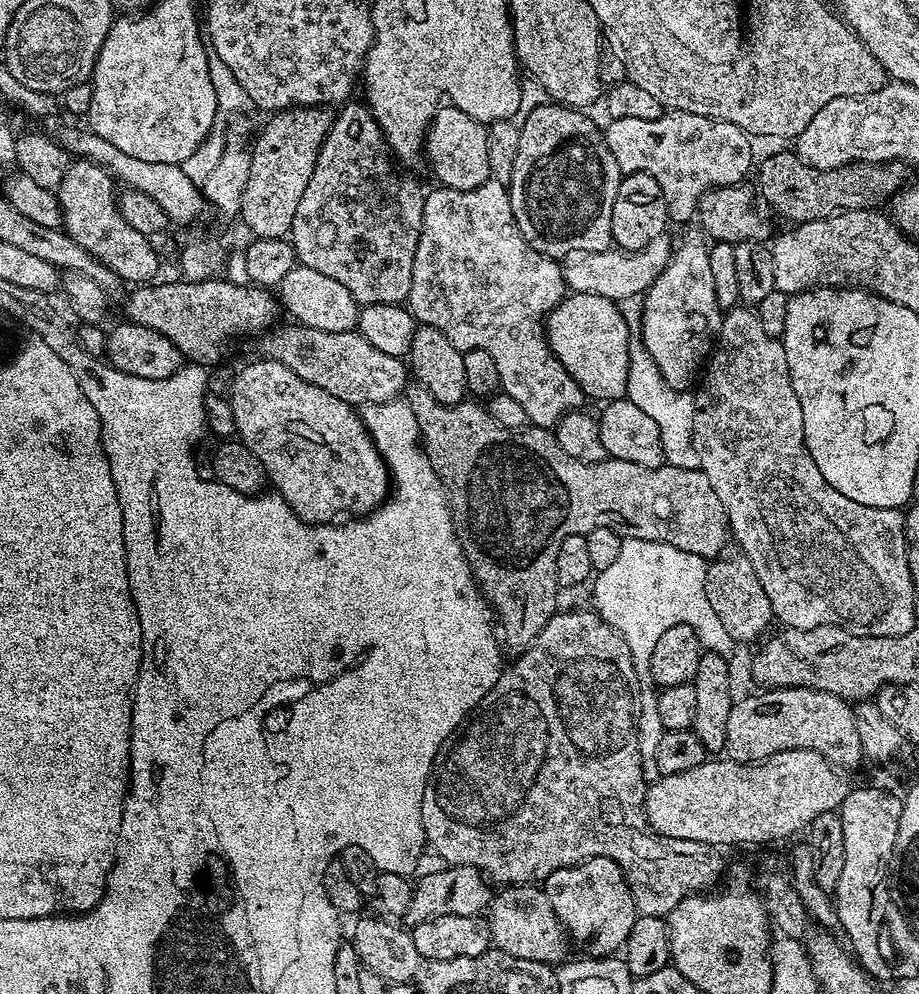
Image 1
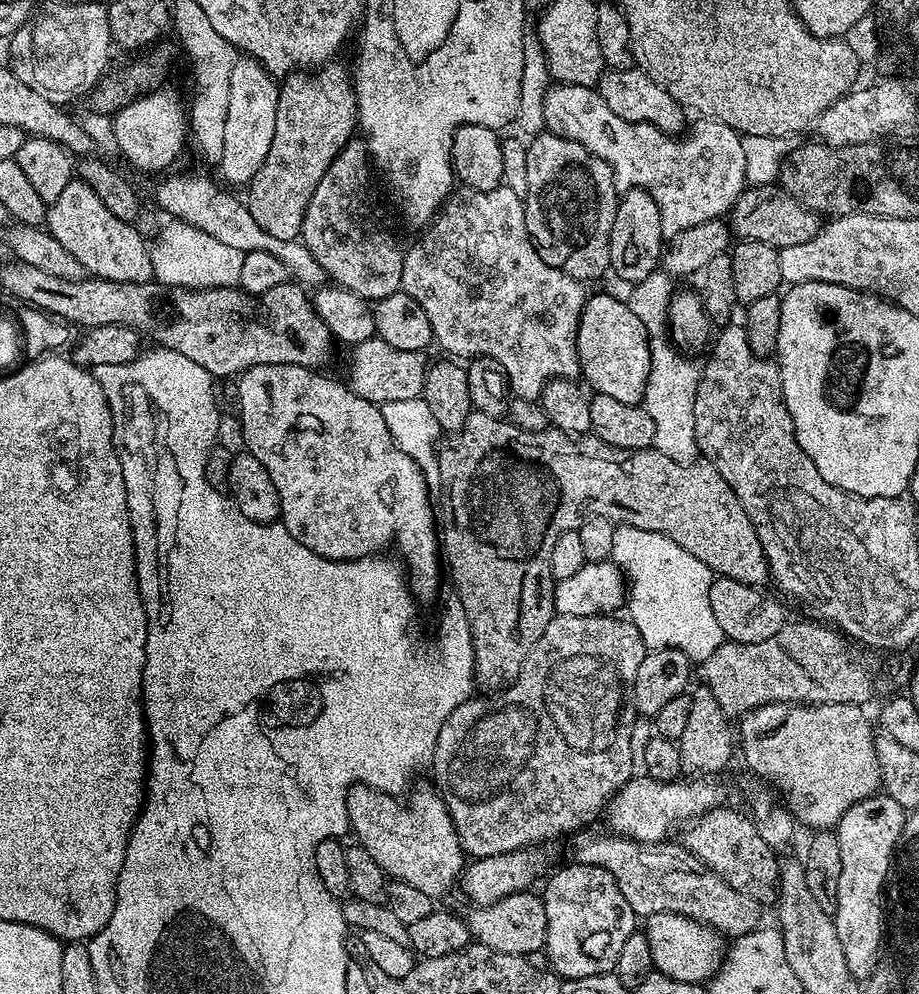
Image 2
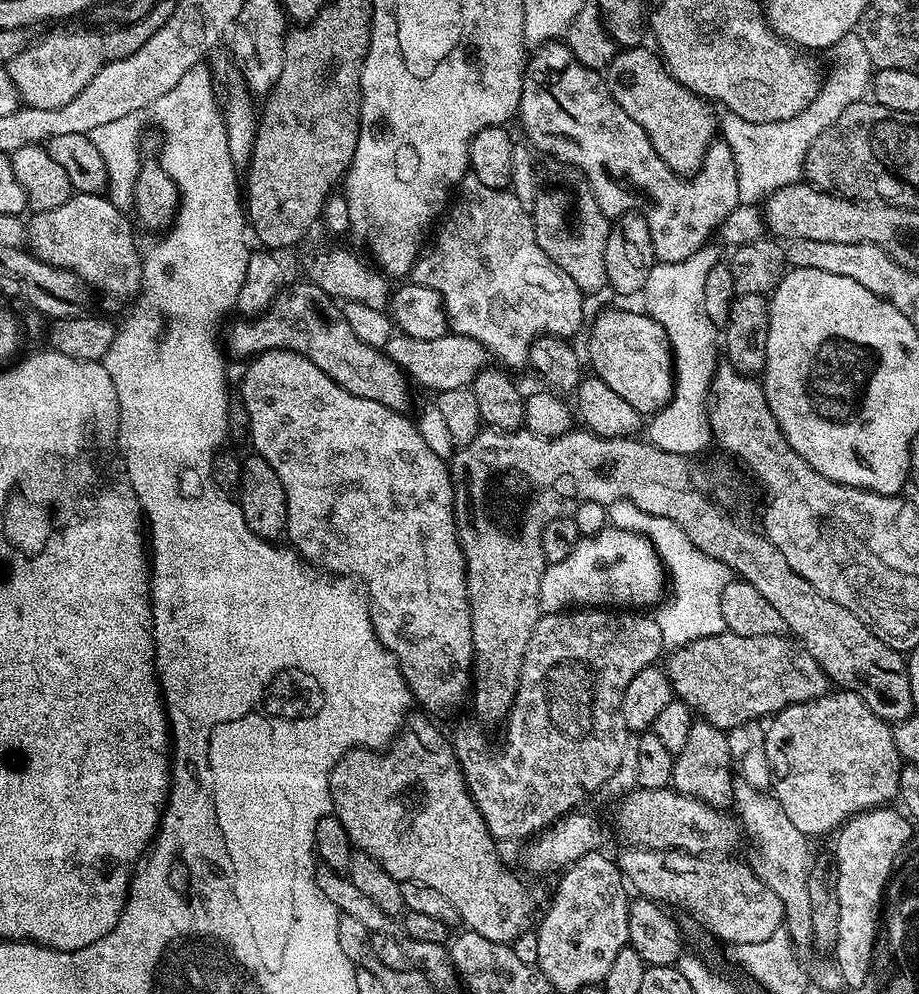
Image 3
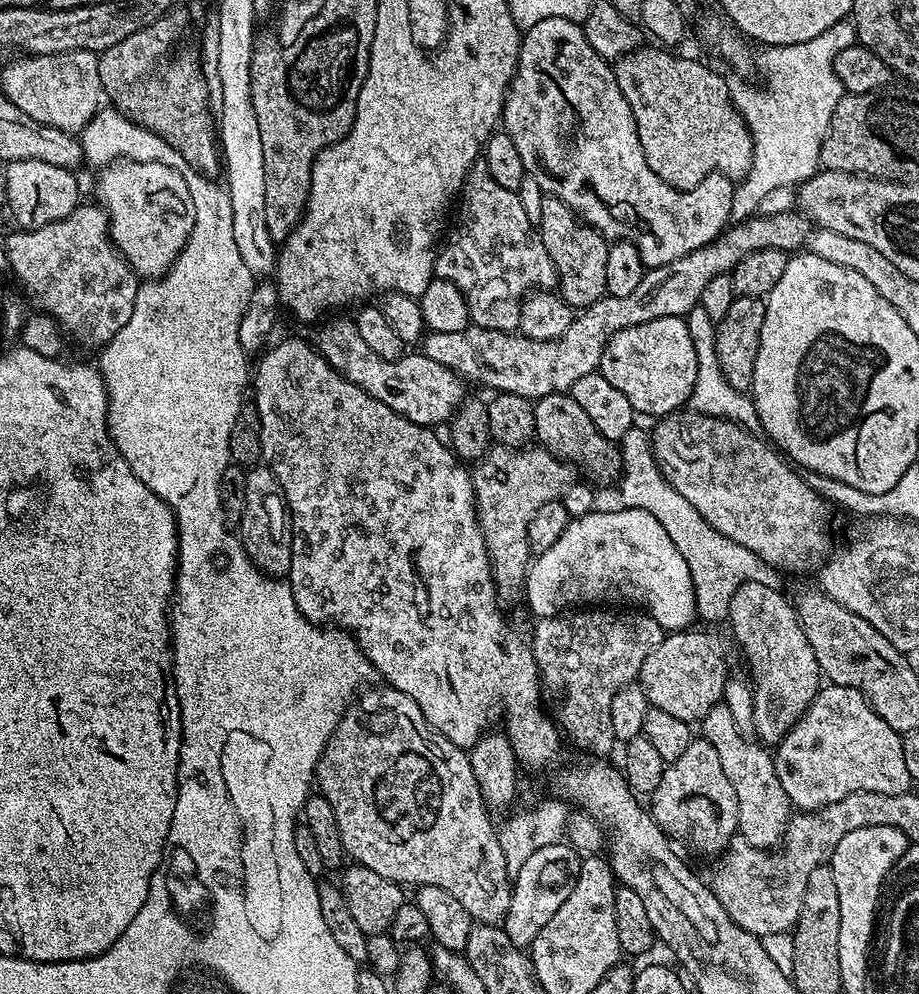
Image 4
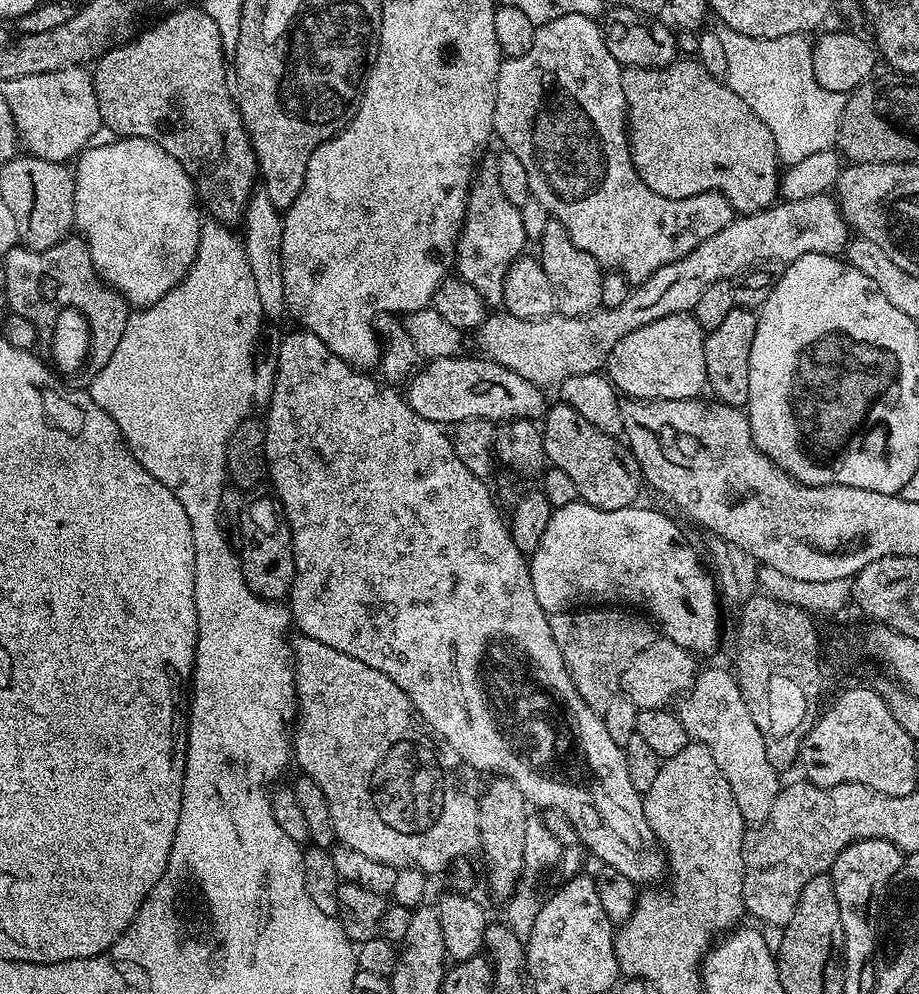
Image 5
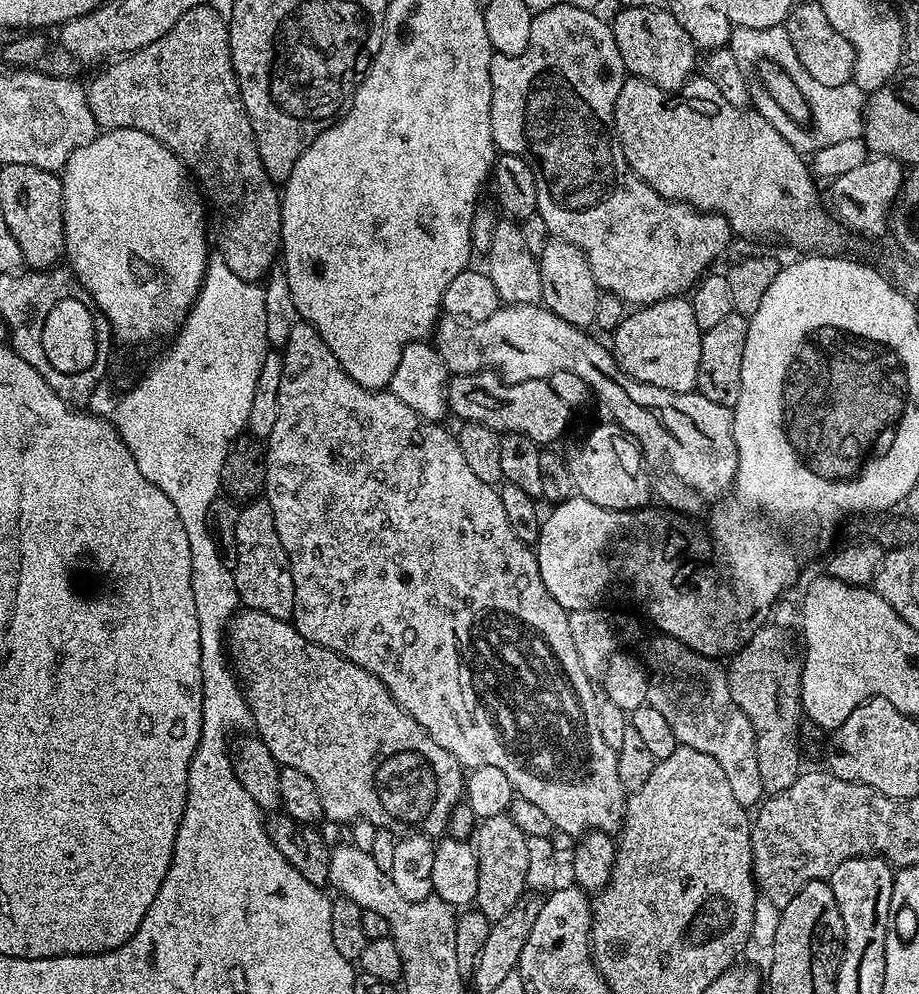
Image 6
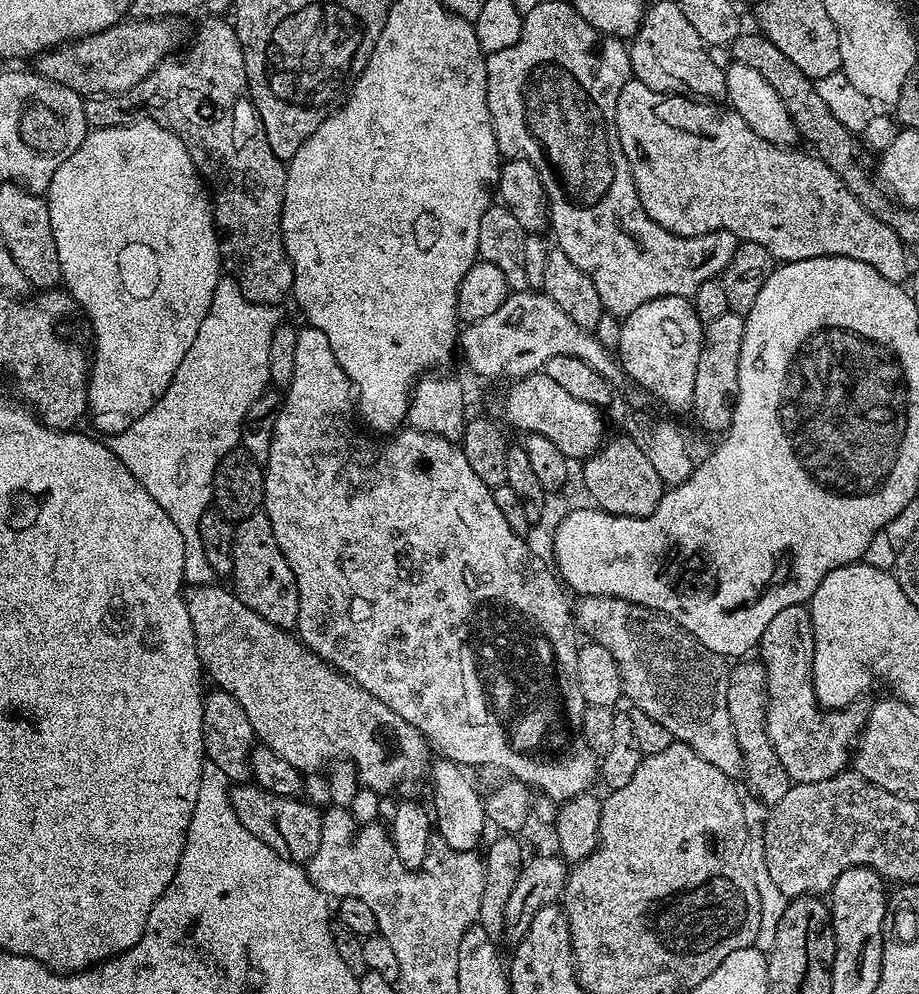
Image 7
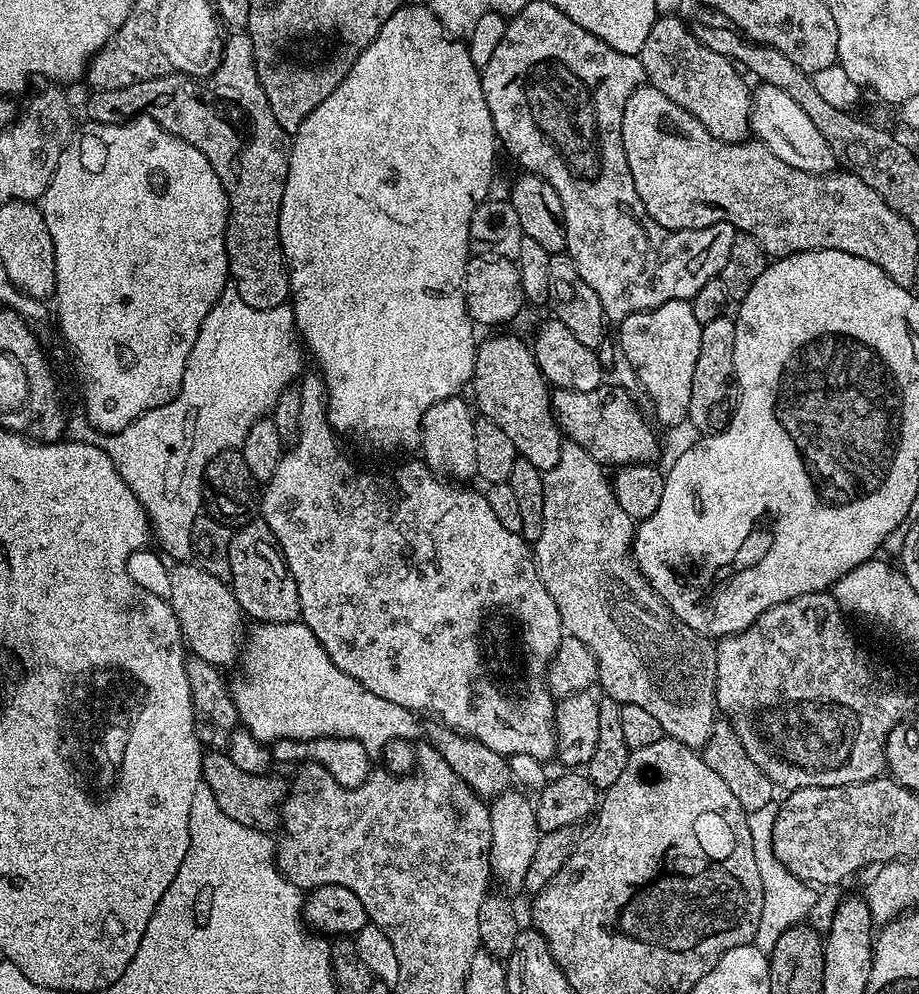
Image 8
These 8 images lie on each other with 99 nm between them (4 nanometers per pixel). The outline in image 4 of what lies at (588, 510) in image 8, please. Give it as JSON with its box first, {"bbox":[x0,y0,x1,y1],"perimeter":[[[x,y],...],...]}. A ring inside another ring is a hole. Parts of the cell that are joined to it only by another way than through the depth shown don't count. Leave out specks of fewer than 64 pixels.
{"bbox":[702,702,794,849],"perimeter":[[[724,702],[713,706],[710,714],[704,716],[702,727],[703,739],[708,740],[714,750],[718,750],[722,770],[726,770],[726,778],[730,778],[734,786],[734,794],[738,794],[739,835],[744,836],[746,842],[750,842],[750,846],[755,848],[775,849],[783,841],[784,831],[788,828],[794,808],[788,802],[786,790],[782,790],[782,782],[778,782],[773,753],[759,743],[751,744],[752,740],[739,732],[738,726],[734,724],[734,717]]]}

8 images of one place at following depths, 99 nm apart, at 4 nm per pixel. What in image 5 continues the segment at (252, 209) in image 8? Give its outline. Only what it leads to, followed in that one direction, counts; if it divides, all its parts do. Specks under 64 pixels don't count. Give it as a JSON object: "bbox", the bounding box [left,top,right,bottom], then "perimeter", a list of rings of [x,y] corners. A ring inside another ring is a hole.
{"bbox":[91,6,258,226],"perimeter":[[[180,6],[175,10],[169,11],[165,16],[168,17],[165,20],[158,21],[153,28],[146,29],[137,40],[132,40],[129,44],[122,44],[123,42],[117,43],[115,46],[108,48],[95,61],[94,67],[91,69],[91,74],[92,81],[94,82],[94,90],[96,91],[98,110],[100,111],[100,123],[103,127],[111,130],[117,137],[137,136],[138,138],[146,138],[150,142],[162,146],[162,150],[166,150],[166,154],[170,154],[180,163],[182,170],[186,170],[186,174],[192,180],[192,183],[196,185],[196,195],[199,203],[202,205],[203,211],[211,219],[217,220],[220,224],[227,224],[229,226],[239,225],[244,219],[244,211],[248,205],[248,199],[251,198],[254,189],[257,187],[258,169],[256,167],[256,155],[252,149],[252,143],[248,141],[248,132],[244,128],[236,97],[233,89],[230,87],[229,69],[228,72],[224,69],[226,57],[224,55],[224,47],[222,46],[222,34],[218,34],[218,26],[211,20],[210,14],[206,14],[203,7],[200,6],[196,6],[196,8]]]}

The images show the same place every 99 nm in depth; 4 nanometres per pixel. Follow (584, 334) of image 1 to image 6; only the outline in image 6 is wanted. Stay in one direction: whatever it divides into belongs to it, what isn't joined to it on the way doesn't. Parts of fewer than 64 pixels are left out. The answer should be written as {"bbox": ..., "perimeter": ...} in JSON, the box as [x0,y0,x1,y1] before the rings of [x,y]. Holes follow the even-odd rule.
{"bbox":[610,298,701,392],"perimeter":[[[669,298],[629,311],[611,333],[610,347],[620,369],[630,378],[662,386],[662,390],[690,392],[696,388],[698,378],[701,335],[698,322],[694,322],[691,299]]]}

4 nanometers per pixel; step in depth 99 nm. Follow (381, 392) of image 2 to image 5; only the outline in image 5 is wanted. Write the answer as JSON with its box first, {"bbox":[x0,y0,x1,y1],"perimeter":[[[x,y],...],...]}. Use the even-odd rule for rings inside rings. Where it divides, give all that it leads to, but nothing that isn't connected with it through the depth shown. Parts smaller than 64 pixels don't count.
{"bbox":[475,192,850,390],"perimeter":[[[828,192],[814,194],[813,197],[802,198],[801,201],[792,201],[785,199],[783,202],[777,202],[770,208],[762,208],[758,212],[750,212],[747,214],[737,215],[722,230],[718,230],[718,234],[714,234],[710,238],[706,238],[706,242],[702,242],[694,250],[690,250],[690,254],[686,254],[682,258],[678,258],[674,262],[670,262],[666,266],[662,266],[658,270],[654,270],[654,274],[650,274],[650,278],[646,278],[640,284],[633,287],[632,293],[626,298],[626,302],[613,308],[599,307],[589,316],[561,316],[559,314],[551,314],[543,319],[523,320],[522,318],[509,316],[503,310],[493,311],[482,322],[480,328],[475,329],[476,344],[480,347],[479,355],[486,360],[493,360],[498,366],[506,366],[506,370],[514,370],[514,374],[522,374],[522,378],[526,378],[526,382],[534,382],[538,387],[545,390],[551,389],[550,386],[558,386],[566,378],[570,378],[574,374],[590,374],[591,372],[600,372],[608,363],[608,355],[614,350],[614,346],[618,346],[618,342],[622,342],[622,338],[626,338],[626,334],[630,334],[630,330],[638,330],[638,326],[646,326],[650,322],[658,322],[658,318],[666,318],[670,314],[678,314],[679,312],[691,313],[698,306],[698,298],[702,298],[702,290],[706,290],[706,286],[710,286],[719,280],[731,280],[737,276],[742,270],[752,267],[754,264],[760,264],[764,260],[782,260],[791,262],[802,258],[802,254],[813,252],[814,254],[826,254],[827,256],[835,256],[845,251],[846,245],[850,239],[850,229],[848,223],[844,221],[844,217],[840,215],[840,206]]]}

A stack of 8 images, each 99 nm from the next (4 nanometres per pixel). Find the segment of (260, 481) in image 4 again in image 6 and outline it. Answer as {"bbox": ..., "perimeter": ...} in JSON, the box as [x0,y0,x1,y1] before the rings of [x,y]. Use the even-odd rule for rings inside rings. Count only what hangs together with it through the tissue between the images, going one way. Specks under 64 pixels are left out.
{"bbox":[232,498,294,621],"perimeter":[[[257,498],[247,501],[240,508],[238,526],[234,526],[236,539],[236,562],[232,568],[232,577],[240,595],[240,603],[244,608],[253,608],[262,614],[270,614],[270,618],[291,621],[294,610],[294,578],[292,563],[288,561],[288,552],[282,546],[282,538],[278,538],[278,526],[274,526],[274,510],[270,510],[267,500]]]}

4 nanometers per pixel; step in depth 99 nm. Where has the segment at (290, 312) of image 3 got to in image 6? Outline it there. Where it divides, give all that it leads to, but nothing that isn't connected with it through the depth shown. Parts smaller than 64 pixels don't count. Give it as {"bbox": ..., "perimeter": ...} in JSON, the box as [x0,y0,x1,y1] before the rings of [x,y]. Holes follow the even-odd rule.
{"bbox":[448,372,570,446],"perimeter":[[[475,372],[469,376],[453,375],[448,383],[448,406],[451,415],[457,416],[460,422],[471,422],[492,428],[497,434],[506,432],[521,432],[526,434],[535,444],[552,446],[556,439],[568,428],[568,415],[570,409],[558,394],[554,394],[548,380],[527,380],[526,382],[505,382],[494,372]]]}

